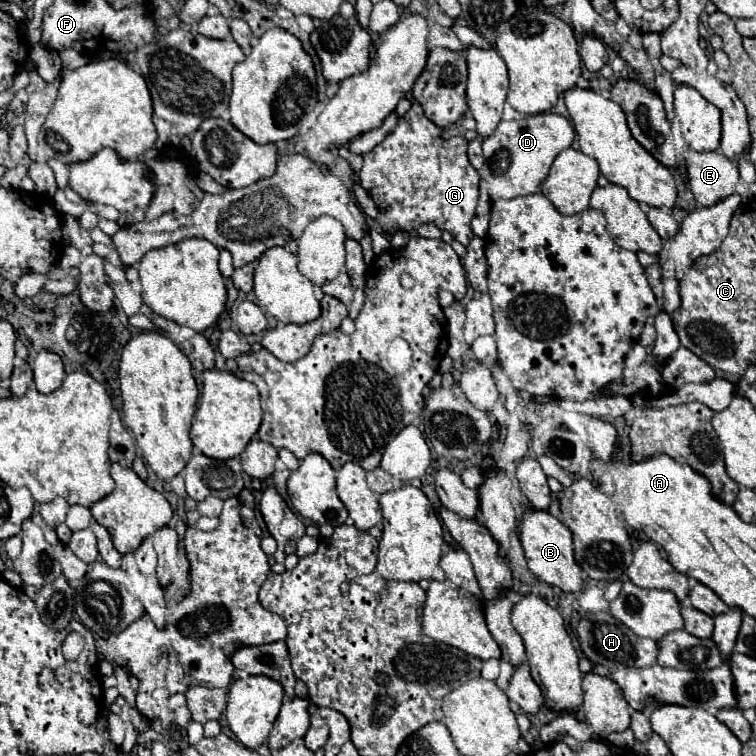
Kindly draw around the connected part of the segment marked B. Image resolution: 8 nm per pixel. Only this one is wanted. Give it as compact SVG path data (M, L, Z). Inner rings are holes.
M534 511L526 513L520 525L520 537L528 561L528 569L532 575L536 575L542 583L550 587L558 587L564 593L580 593L584 587L582 569L578 567L574 559L574 547L572 547L572 533L570 529L560 523L556 517L552 517L548 511Z

